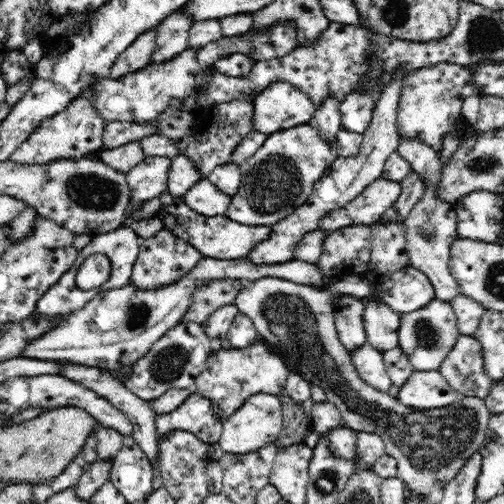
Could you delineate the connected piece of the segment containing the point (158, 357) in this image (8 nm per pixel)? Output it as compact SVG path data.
M181 322L164 332L152 348L135 363L133 371L123 386L145 401L152 401L172 388L179 390L195 389L196 377L207 368L206 360L210 354L210 339L197 322Z

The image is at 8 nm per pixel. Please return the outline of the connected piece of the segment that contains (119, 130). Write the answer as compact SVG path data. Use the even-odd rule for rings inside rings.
M158 120L145 124L130 124L121 121L108 121L103 133L104 149L114 149L128 142L142 141L145 137L158 133Z

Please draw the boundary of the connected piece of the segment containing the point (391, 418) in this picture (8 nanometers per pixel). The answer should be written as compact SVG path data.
M262 277L258 280L246 283L245 287L237 294L234 305L239 308L240 313L248 316L252 323L254 323L254 328L258 333L259 341L263 341L270 350L274 351L274 353L278 353L280 357L282 357L282 361L288 364L288 366L292 364L292 368L296 370L296 373L307 382L310 382L311 387L316 386L327 393L327 401L334 404L338 411L340 411L344 426L350 427L356 432L368 432L380 436L384 443L384 454L392 457L396 461L395 477L400 479L400 481L404 482L404 485L406 485L406 499L408 497L418 497L418 499L422 499L423 501L423 499L434 490L434 485L436 483L440 483L440 487L444 488L444 486L446 486L461 471L464 463L470 460L471 456L476 451L480 451L483 448L485 441L487 440L486 428L488 428L488 420L490 420L492 413L488 410L485 401L481 398L464 396L461 398L459 404L452 404L432 410L413 409L409 406L404 406L404 404L400 403L400 401L398 401L396 397L393 397L389 392L383 392L368 385L362 378L360 378L358 371L352 362L351 351L339 341L339 334L335 327L335 305L333 304L333 297L334 296L328 290L315 289L311 286L296 284L295 282L284 280L283 278Z

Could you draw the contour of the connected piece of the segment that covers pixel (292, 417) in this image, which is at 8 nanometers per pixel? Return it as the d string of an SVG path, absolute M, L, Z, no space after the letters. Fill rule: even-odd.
M280 394L279 399L282 403L283 427L274 443L280 449L302 443L304 432L310 429L310 419L306 418L302 407L288 398L288 395Z

